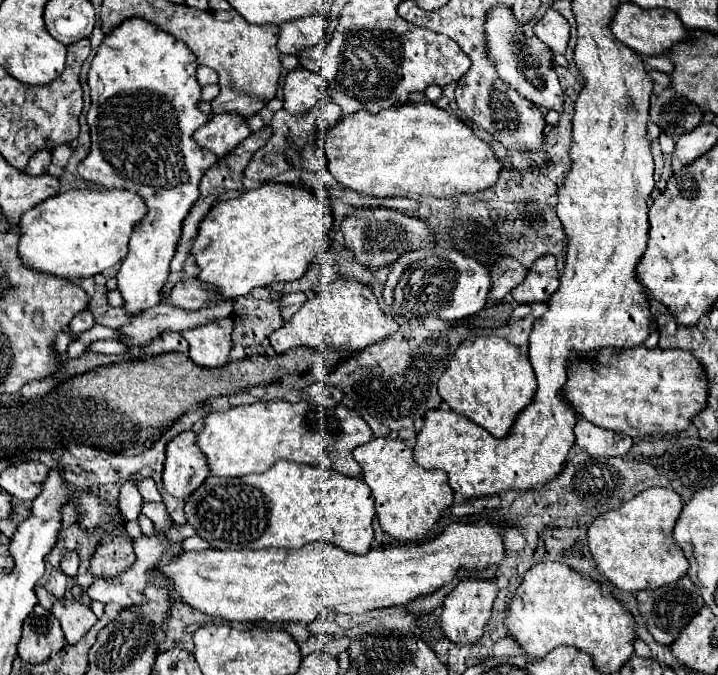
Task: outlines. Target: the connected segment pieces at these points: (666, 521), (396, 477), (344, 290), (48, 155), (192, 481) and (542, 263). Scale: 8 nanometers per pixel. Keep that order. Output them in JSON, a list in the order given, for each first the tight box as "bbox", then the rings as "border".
[{"bbox":[588,488,690,592],"border":[[[648,488],[618,510],[600,514],[588,528],[588,546],[602,576],[616,588],[640,592],[660,588],[682,578],[690,564],[672,538],[684,500],[670,488]]]},{"bbox":[354,438,454,542],"border":[[[372,438],[354,450],[356,462],[362,466],[364,482],[376,500],[376,514],[384,532],[398,542],[420,542],[426,538],[434,522],[452,506],[454,492],[442,470],[426,470],[416,464],[414,450],[400,438]]]},{"bbox":[270,276,398,354],"border":[[[338,276],[334,282],[324,284],[314,298],[310,298],[300,312],[296,312],[280,330],[272,332],[270,344],[276,350],[276,354],[284,354],[290,348],[296,346],[314,346],[320,348],[320,344],[328,346],[340,346],[346,348],[350,354],[360,352],[368,344],[376,344],[390,334],[398,330],[398,322],[384,314],[372,288],[356,278]]]},{"bbox":[24,150,52,176],"border":[[[38,150],[38,152],[32,156],[32,160],[28,162],[28,168],[26,168],[24,172],[26,172],[26,174],[32,174],[32,176],[44,174],[44,172],[48,170],[50,162],[52,162],[52,150]]]},{"bbox":[164,430,210,500],"border":[[[192,430],[178,434],[166,448],[164,462],[164,488],[176,496],[186,500],[200,484],[210,476],[210,466],[206,456],[196,444],[196,434]]]},{"bbox":[510,254,558,304],"border":[[[546,254],[538,258],[530,268],[524,278],[510,294],[516,302],[520,304],[534,304],[534,302],[546,302],[552,292],[558,288],[558,268],[556,268],[556,258],[552,254]]]}]

